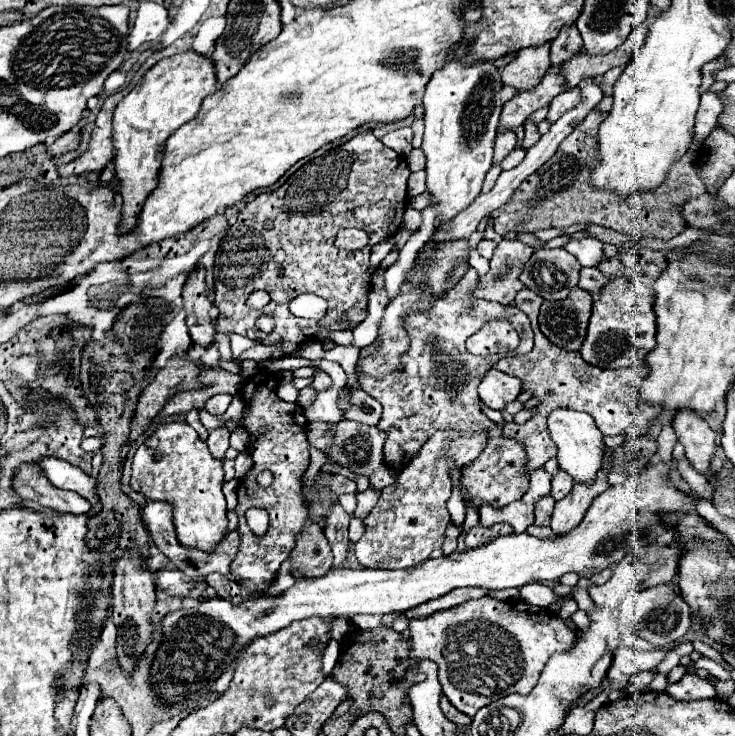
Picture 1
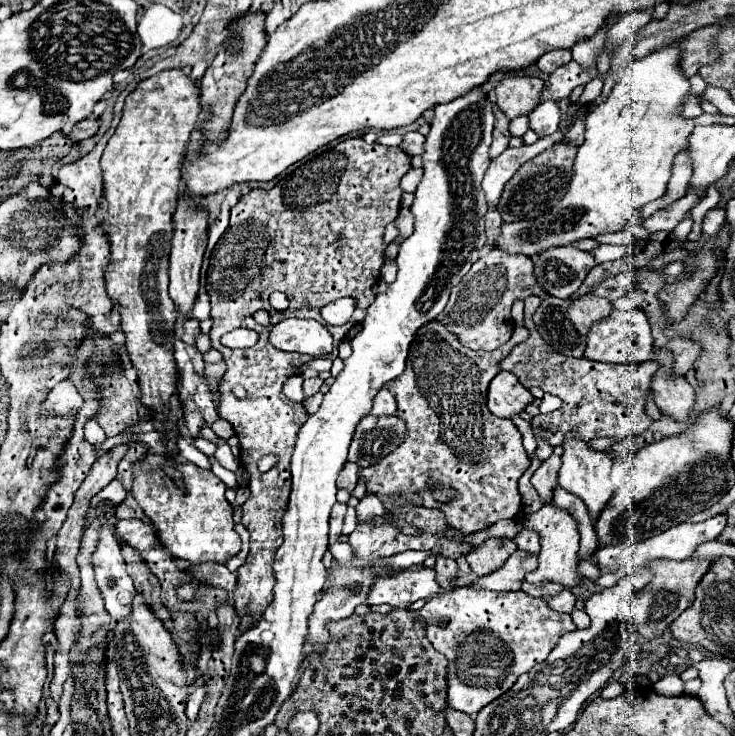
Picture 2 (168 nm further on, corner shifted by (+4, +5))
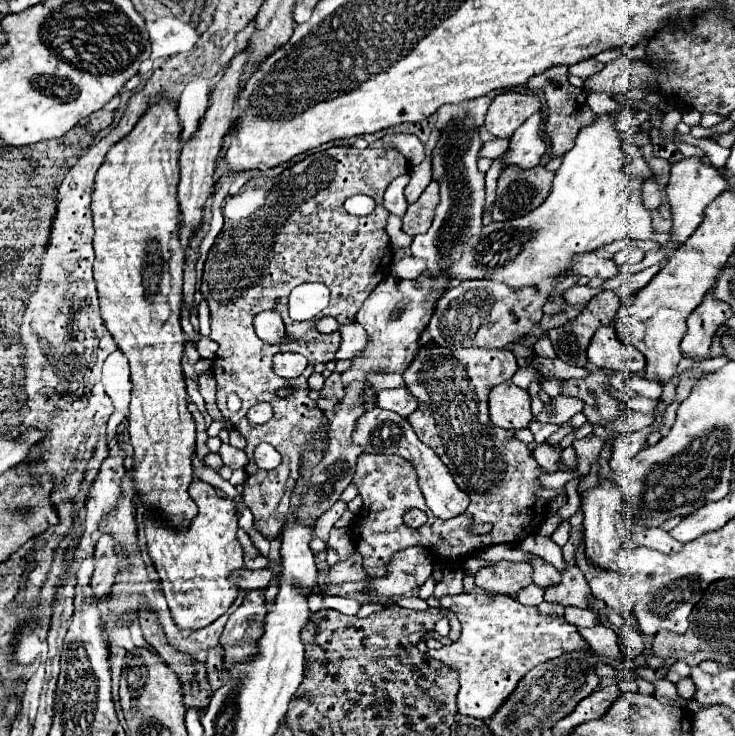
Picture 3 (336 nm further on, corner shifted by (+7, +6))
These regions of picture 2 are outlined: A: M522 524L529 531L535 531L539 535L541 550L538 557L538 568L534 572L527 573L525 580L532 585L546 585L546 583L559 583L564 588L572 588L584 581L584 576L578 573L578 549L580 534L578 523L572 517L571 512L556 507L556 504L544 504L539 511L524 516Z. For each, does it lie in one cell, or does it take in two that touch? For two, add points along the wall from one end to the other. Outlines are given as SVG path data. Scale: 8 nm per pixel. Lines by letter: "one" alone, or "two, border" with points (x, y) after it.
A: one

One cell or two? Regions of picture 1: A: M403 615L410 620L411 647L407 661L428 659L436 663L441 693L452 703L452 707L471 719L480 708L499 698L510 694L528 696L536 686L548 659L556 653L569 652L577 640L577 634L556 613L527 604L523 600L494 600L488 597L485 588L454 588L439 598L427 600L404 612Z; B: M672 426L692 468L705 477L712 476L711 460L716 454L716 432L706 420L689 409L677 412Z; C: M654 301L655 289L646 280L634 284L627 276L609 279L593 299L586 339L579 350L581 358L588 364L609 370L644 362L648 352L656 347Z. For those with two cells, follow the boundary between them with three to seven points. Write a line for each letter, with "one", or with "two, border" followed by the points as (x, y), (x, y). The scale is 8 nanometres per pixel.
A: two, border (487, 595), (468, 599), (452, 607), (435, 611), (430, 615), (410, 621)
B: one
C: one

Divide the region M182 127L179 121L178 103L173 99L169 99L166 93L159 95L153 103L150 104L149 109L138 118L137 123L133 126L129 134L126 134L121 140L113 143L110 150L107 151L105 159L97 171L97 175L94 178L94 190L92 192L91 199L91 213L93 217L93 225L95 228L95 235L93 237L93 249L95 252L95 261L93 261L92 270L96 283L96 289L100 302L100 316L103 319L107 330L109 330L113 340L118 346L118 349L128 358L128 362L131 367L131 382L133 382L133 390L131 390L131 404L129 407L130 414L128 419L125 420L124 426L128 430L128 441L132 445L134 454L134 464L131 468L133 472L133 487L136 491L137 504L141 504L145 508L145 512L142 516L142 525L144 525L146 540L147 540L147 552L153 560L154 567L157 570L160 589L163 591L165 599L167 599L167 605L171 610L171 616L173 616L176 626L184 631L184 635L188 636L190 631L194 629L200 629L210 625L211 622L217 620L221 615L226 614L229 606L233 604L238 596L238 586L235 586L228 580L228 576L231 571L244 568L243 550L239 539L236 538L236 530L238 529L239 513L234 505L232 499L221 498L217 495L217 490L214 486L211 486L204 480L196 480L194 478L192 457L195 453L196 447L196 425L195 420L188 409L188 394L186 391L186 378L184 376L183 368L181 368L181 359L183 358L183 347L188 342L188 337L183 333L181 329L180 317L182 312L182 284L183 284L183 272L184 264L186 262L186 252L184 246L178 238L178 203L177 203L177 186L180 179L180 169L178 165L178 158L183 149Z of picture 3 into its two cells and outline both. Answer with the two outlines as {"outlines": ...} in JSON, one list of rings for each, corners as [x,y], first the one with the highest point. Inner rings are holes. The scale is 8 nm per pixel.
{"outlines":[[[[166,93],[159,95],[153,103],[150,104],[149,109],[138,118],[137,123],[133,126],[129,134],[126,134],[121,140],[113,143],[110,150],[107,151],[105,159],[97,171],[94,178],[94,190],[91,199],[91,213],[93,217],[93,225],[95,228],[95,235],[93,237],[93,249],[95,252],[95,261],[93,261],[92,270],[96,283],[96,289],[100,302],[100,316],[103,319],[107,330],[109,330],[113,340],[118,346],[118,349],[128,358],[131,367],[131,382],[133,382],[133,390],[131,390],[131,404],[129,407],[130,414],[125,420],[124,426],[128,430],[128,441],[132,445],[134,454],[134,464],[131,468],[133,472],[133,487],[136,491],[137,504],[141,504],[145,510],[156,510],[161,517],[166,519],[170,525],[179,529],[186,529],[189,527],[193,517],[197,515],[197,506],[195,499],[189,495],[189,485],[194,480],[194,472],[192,465],[192,457],[195,453],[196,447],[196,425],[195,420],[188,409],[188,394],[186,391],[186,378],[184,376],[183,368],[181,368],[181,359],[183,358],[183,347],[188,342],[188,337],[181,329],[180,317],[182,312],[182,284],[184,264],[186,262],[186,252],[184,246],[178,238],[178,203],[177,203],[177,186],[180,179],[180,169],[178,165],[178,158],[183,149],[182,127],[179,121],[178,103],[173,99],[169,99]]],[[[200,479],[192,480],[188,491],[189,495],[195,499],[198,509],[197,515],[193,517],[188,528],[179,529],[170,525],[156,510],[146,509],[142,516],[142,525],[144,525],[147,538],[146,548],[157,570],[160,589],[167,599],[174,623],[180,630],[184,631],[185,636],[188,636],[188,633],[194,629],[210,625],[221,615],[226,614],[240,591],[238,586],[228,580],[228,576],[231,571],[244,568],[243,550],[239,539],[236,538],[237,522],[240,516],[234,501],[227,497],[221,498],[217,495],[214,486]]]]}

